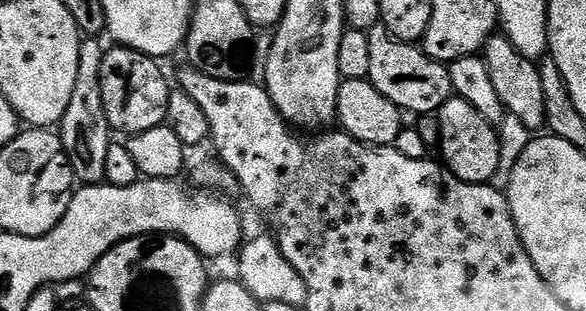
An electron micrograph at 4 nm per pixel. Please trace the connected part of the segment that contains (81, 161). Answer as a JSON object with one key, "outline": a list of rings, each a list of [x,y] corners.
{"outline":[[[86,38],[79,46],[78,79],[70,96],[66,115],[58,124],[58,133],[67,152],[75,179],[82,184],[101,183],[105,176],[106,152],[112,145],[112,129],[105,116],[101,94],[101,60],[103,45],[96,38]]]}

